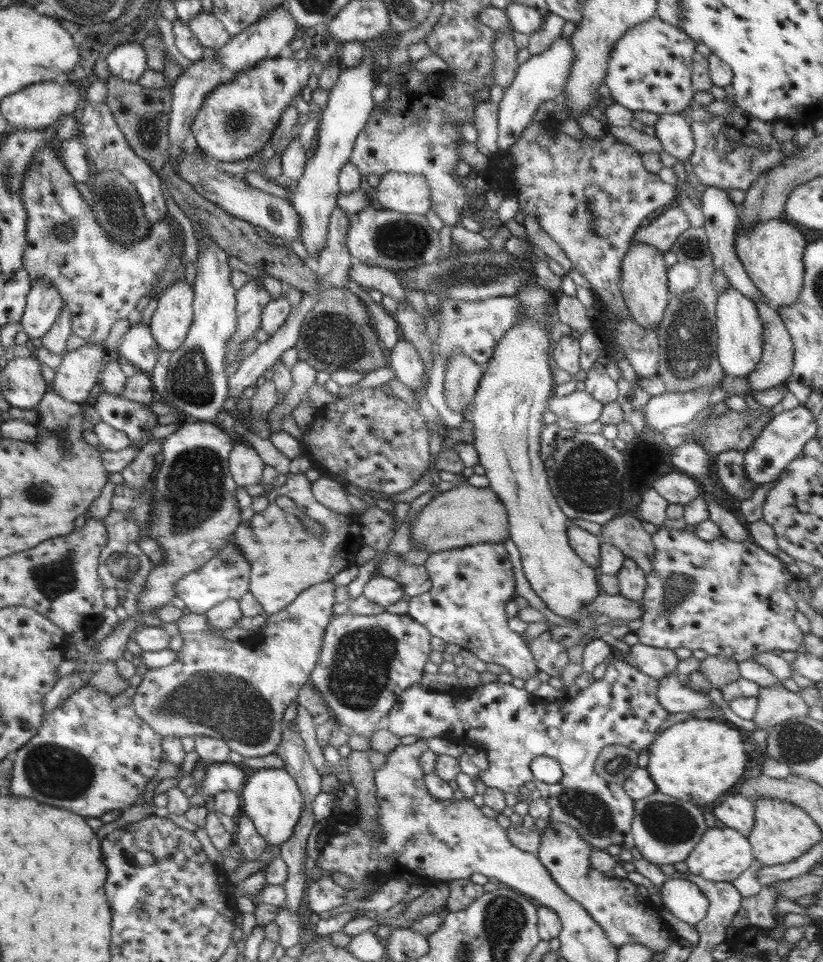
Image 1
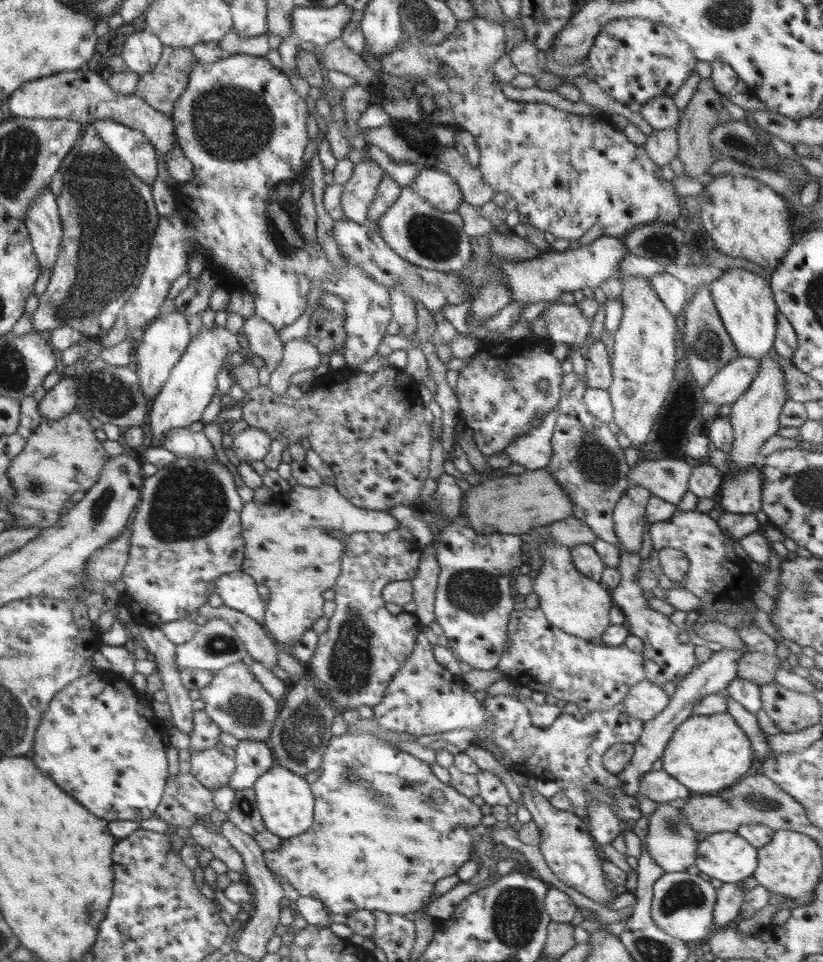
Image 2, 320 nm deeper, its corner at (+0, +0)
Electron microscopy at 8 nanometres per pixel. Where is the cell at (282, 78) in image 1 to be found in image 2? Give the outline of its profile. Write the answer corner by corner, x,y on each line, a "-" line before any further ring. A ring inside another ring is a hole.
233,54
209,63
196,61
189,76
188,86
174,102
170,118
174,122
174,135
179,148
194,165
194,177
175,187
173,197
176,212
174,215
159,216
156,232
148,243
149,255
139,285
123,305
122,317
132,340
138,342
144,332
139,331
140,328
159,314
158,310
167,299
172,283
187,272
187,260
193,250
202,254
208,264
213,262
215,270
211,270
217,274
221,287
230,291
246,289
252,295
255,314
277,331
294,324
304,314
313,284
317,284
324,293
339,295
345,302
345,368
359,370
362,364
370,362
370,358
376,355
378,344
393,319
389,290
348,259
341,272
335,271
320,243
305,241
302,248
290,246
281,238
266,209
271,202
270,191
274,186
282,180
302,178
302,157
309,142
306,130
309,110
305,100
296,92
288,75
274,67
266,57

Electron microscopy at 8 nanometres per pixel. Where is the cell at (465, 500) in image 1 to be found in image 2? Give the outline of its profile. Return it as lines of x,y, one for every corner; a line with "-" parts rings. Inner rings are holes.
546,469
523,470
519,475
504,475
494,479
489,476
478,485
471,485
468,493
463,495
462,505
475,531
515,535
531,533
536,527
568,518
574,508
572,499

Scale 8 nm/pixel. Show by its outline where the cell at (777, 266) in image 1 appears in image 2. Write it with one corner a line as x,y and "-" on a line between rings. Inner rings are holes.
722,173
703,185
697,201
702,226
720,252
758,263
766,273
770,268
769,274
782,264
786,251
794,243
790,225
793,212
785,197
752,176

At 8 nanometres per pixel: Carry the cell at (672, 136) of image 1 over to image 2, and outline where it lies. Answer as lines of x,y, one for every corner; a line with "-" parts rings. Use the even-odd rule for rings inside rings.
668,96
652,98
639,112
654,130
678,130
681,114
673,99

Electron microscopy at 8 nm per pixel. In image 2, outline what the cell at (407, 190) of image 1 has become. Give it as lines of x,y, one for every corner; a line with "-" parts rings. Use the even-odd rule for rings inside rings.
424,168
415,181
409,184
411,189
419,194
431,207
442,212
457,212
460,203
463,201
463,194
456,182
445,173
439,172
435,168

